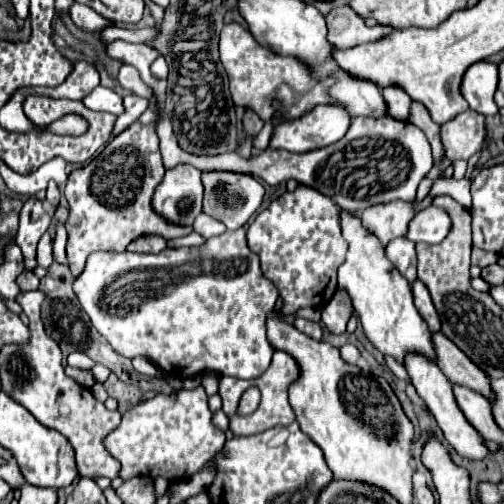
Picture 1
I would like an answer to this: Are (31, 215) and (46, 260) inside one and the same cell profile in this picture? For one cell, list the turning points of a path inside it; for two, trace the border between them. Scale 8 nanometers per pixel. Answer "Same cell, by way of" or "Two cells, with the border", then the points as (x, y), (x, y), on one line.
Two cells, with the border (38, 266), (38, 262), (36, 262), (37, 245), (38, 242), (46, 235)

